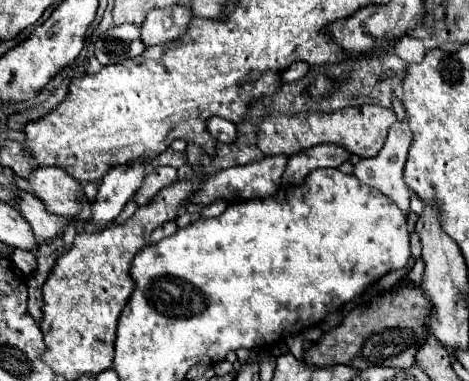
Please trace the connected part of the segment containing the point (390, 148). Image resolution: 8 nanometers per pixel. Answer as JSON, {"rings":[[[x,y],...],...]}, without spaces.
{"rings":[[[395,121],[391,125],[391,129],[389,129],[389,135],[387,135],[381,151],[375,157],[361,159],[355,165],[355,177],[361,183],[381,191],[383,195],[387,195],[393,203],[397,203],[405,211],[409,211],[409,195],[411,195],[411,191],[409,191],[409,187],[403,181],[403,167],[405,167],[405,161],[407,161],[407,151],[411,147],[411,139],[413,139],[413,133],[409,129],[409,123],[407,121]]]}

